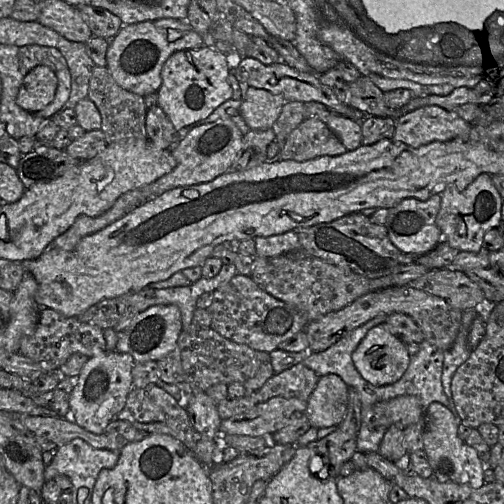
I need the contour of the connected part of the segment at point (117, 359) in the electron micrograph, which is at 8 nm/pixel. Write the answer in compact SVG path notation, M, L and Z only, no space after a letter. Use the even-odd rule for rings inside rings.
M105 351L90 357L74 381L70 395L70 415L75 423L94 434L102 434L106 427L124 408L127 396L133 388L133 357L117 351Z

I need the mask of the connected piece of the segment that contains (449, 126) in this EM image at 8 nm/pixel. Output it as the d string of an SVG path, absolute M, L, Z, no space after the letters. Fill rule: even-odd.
M428 105L399 116L392 141L418 148L432 142L467 137L472 127L473 124L469 124L456 113Z

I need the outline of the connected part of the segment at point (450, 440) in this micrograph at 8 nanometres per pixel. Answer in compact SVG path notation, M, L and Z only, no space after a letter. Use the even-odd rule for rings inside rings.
M432 402L426 408L423 443L423 450L433 470L432 477L436 480L467 485L474 489L484 485L484 465L476 450L459 438L454 414L441 403Z

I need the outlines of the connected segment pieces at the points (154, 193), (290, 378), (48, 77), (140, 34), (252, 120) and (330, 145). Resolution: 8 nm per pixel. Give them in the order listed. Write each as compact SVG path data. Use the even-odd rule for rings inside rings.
M220 119L193 128L173 149L171 149L171 154L176 160L176 166L172 171L150 184L122 194L111 208L99 216L78 217L75 223L66 232L55 238L48 248L72 251L85 236L104 229L137 206L156 198L164 192L176 187L190 186L212 181L219 175L229 171L242 146L243 136L244 135L239 128L231 120Z
M302 362L270 377L257 391L257 401L265 402L273 397L298 398L308 402L319 376Z
M38 65L24 77L16 102L28 112L37 112L53 101L56 90L55 73L48 66Z
M163 18L124 25L109 41L106 66L120 87L144 97L159 90L163 65L173 53L202 46L202 37L185 20Z
M249 86L239 112L251 130L263 131L273 127L285 102L278 94Z
M304 119L288 136L279 160L304 162L321 156L338 156L347 149L319 119Z

